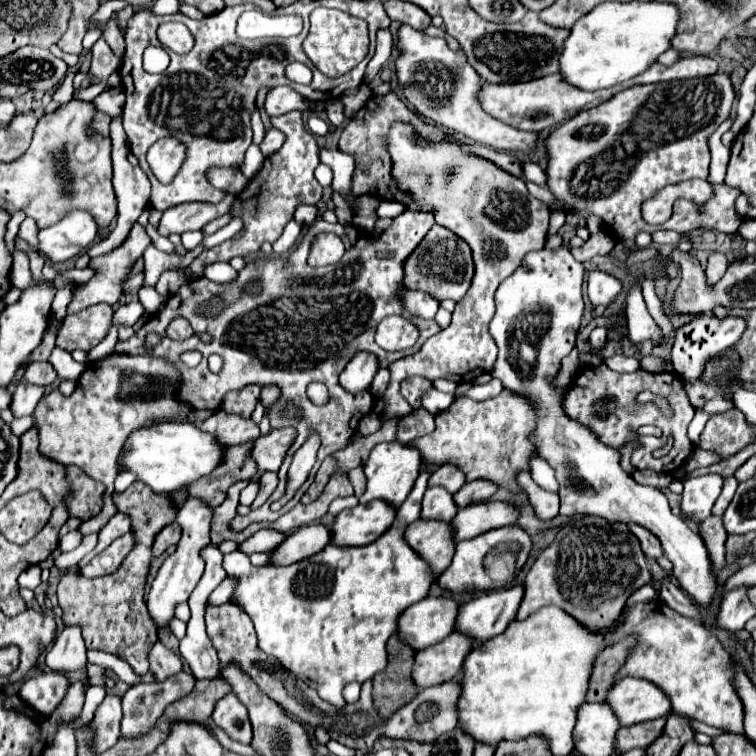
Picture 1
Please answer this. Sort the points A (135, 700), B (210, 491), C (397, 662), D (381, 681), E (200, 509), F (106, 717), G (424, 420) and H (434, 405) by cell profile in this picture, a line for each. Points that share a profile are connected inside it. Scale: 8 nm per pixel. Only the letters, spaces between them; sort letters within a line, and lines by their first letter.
A
B
C D
E
F
G
H

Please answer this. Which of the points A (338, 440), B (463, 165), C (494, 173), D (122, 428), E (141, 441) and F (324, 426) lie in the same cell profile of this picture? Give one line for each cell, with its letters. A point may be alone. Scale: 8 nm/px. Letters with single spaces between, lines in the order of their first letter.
A F
B C
D
E

